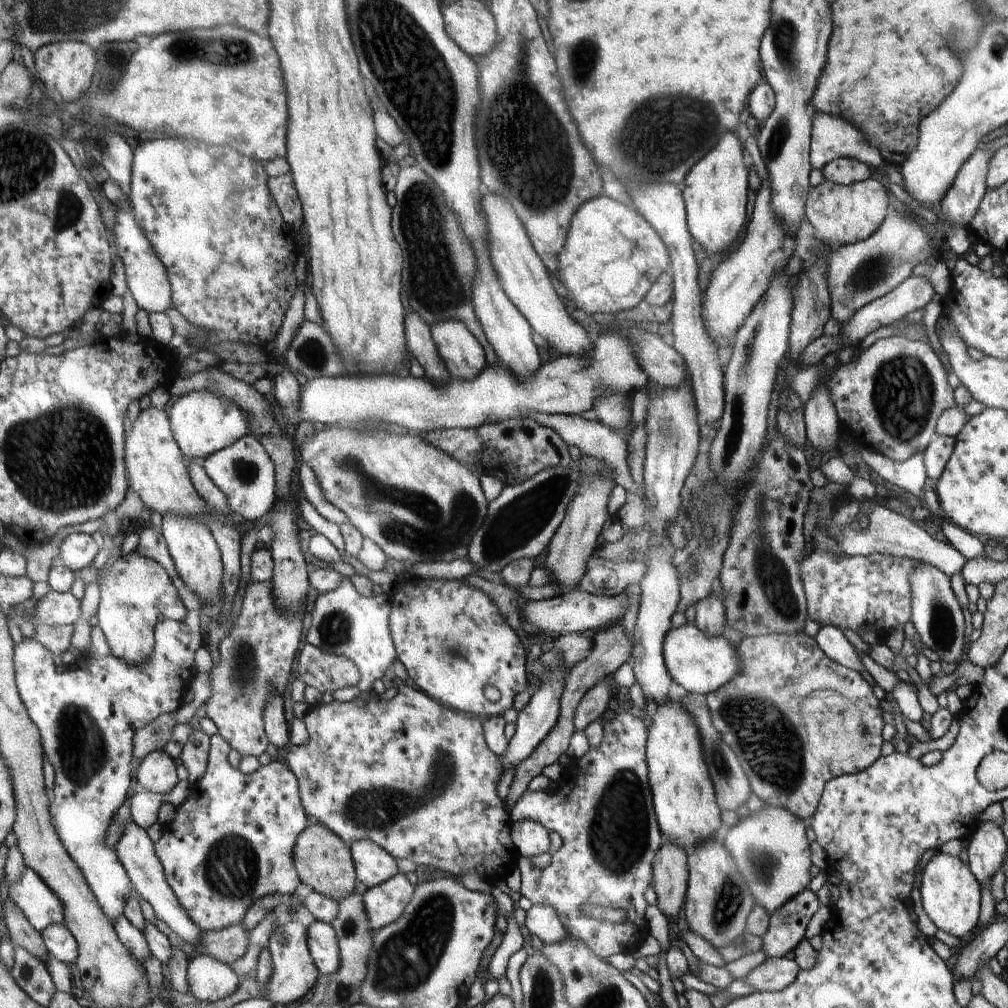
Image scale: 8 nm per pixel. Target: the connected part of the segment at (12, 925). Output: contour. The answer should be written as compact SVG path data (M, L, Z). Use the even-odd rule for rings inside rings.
M9 896L1 903L1 912L10 930L13 943L16 946L24 946L30 950L36 958L48 963L50 949L46 944L43 932L40 932L30 919L22 912L22 908Z

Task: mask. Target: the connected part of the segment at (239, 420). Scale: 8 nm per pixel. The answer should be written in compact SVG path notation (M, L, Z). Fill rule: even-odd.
M210 390L192 392L175 399L169 415L178 444L190 459L197 457L208 459L213 454L236 444L250 433L248 414L240 408L240 404L218 396Z

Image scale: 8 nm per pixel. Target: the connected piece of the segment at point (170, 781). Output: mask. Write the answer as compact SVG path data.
M168 750L152 752L143 760L137 779L152 792L170 794L181 781L178 778L178 762Z

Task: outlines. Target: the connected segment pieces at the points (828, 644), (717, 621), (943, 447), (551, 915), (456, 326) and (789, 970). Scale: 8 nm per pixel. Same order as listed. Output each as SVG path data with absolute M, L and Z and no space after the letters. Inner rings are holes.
M822 626L815 635L816 644L824 654L830 656L837 663L856 672L862 672L862 660L858 658L852 643L844 636L842 630L835 626Z
M710 593L708 598L703 598L696 603L694 616L696 628L700 628L708 636L722 636L727 620L722 598L716 598Z
M936 435L935 440L923 450L923 462L931 485L938 481L952 456L956 439Z
M535 904L526 911L525 925L531 934L544 944L558 944L570 940L564 925L560 922L554 908Z
M434 322L431 335L452 380L474 380L486 368L484 347L464 322Z
M767 958L746 977L756 991L776 992L790 986L798 972L800 968L794 959Z

